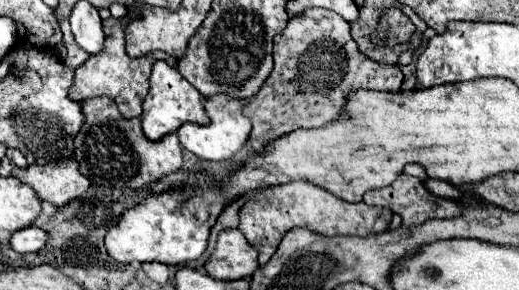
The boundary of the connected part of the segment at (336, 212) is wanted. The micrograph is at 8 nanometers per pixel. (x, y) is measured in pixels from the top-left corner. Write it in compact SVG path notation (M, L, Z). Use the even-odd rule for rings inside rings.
M297 180L297 182L271 186L271 188L259 190L253 196L249 196L239 212L239 230L245 234L251 246L257 248L259 264L265 266L269 258L275 254L283 236L293 228L307 228L323 236L339 236L339 234L371 236L371 234L385 232L389 228L392 215L393 213L387 208L369 208L363 202L349 204L321 186L315 186L305 180ZM367 220L373 222L371 232L359 232L363 224L369 224Z

